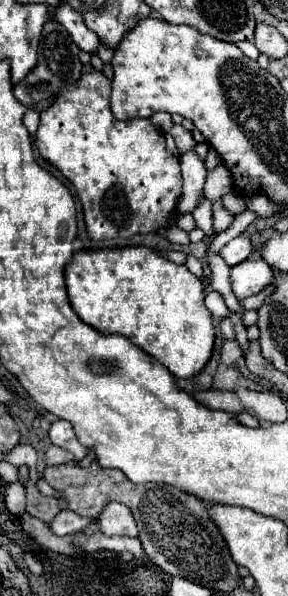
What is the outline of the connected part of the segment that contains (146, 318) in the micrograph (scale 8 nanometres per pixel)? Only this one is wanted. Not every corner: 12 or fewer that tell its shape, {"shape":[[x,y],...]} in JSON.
{"shape":[[147,247],[79,251],[75,313],[175,377],[211,359],[203,281]]}

